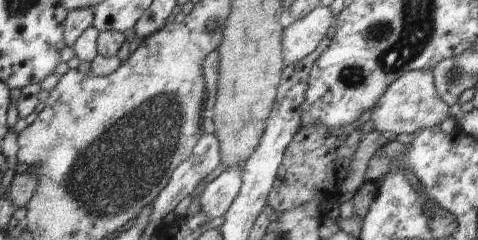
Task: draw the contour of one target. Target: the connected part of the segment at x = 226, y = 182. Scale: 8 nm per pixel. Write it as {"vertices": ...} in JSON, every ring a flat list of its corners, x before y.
{"vertices":[[239,167,226,169,201,192,199,210,207,214,209,220,224,216,232,206,241,189,241,172]]}

